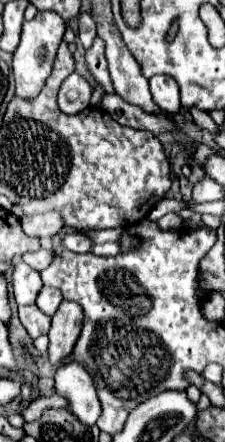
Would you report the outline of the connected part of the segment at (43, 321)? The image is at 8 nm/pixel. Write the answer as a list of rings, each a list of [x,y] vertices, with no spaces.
[[[36,305],[18,307],[18,315],[20,315],[20,321],[32,339],[46,335],[50,331],[50,317],[46,313],[42,313]]]

